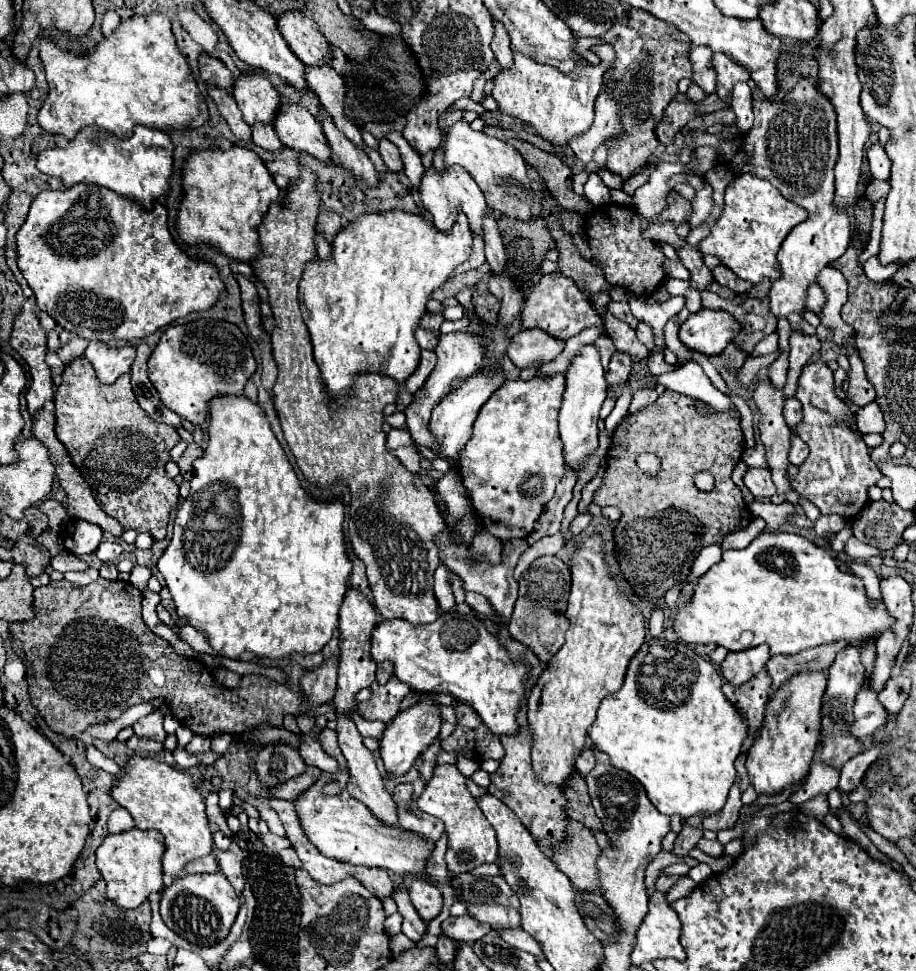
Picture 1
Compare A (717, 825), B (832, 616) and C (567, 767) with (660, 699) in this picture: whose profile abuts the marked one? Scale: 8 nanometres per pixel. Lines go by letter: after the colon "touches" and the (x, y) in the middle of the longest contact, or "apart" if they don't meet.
A: touches (720, 810)
B: touches (686, 642)
C: touches (617, 689)

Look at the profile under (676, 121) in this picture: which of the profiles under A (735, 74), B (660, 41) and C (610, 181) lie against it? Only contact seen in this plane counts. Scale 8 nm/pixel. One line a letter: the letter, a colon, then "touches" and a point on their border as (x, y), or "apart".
A: touches (721, 100)
B: touches (661, 118)
C: apart

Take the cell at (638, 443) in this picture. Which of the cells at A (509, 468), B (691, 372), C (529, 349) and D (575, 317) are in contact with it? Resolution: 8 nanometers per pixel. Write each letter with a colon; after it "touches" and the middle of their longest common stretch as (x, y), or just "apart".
A: apart
B: touches (682, 393)
C: apart
D: apart

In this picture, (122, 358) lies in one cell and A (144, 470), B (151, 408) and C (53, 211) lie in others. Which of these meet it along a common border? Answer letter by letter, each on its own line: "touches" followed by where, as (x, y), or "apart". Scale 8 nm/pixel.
A: touches (97, 375)
B: touches (133, 359)
C: touches (99, 341)

